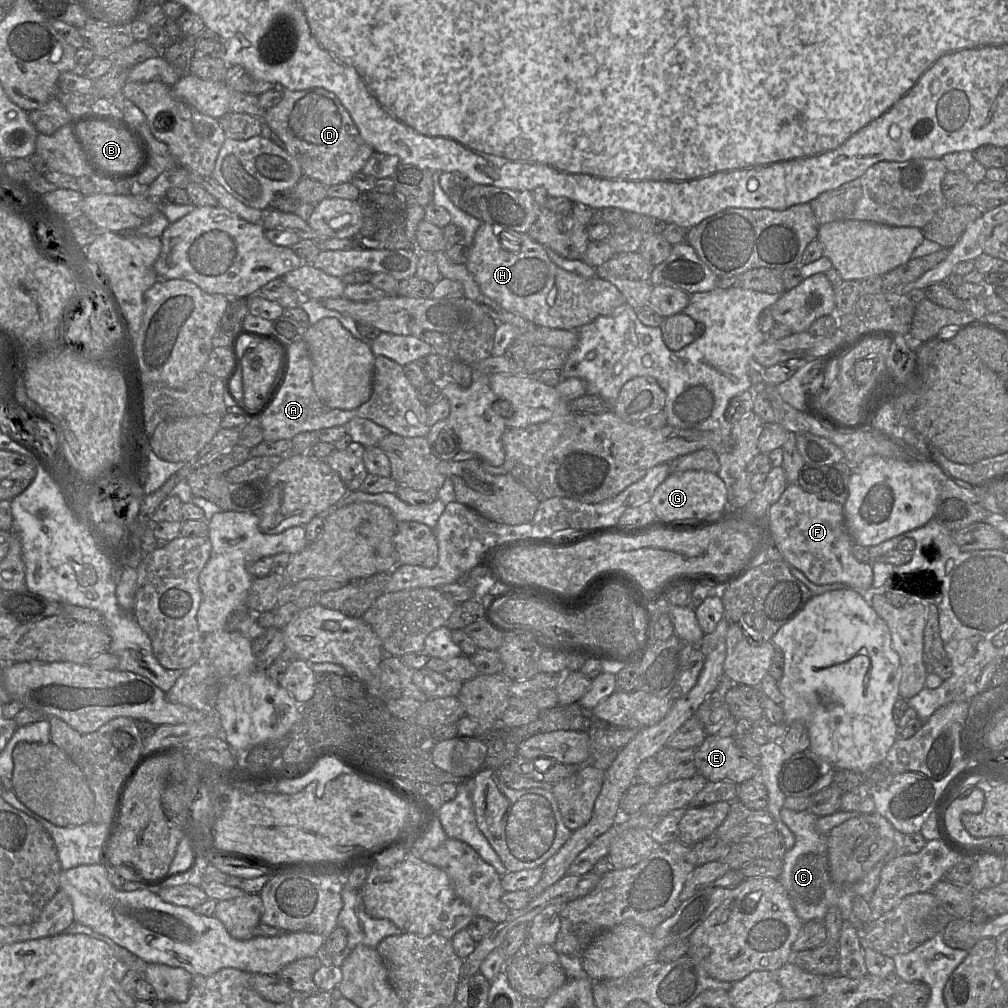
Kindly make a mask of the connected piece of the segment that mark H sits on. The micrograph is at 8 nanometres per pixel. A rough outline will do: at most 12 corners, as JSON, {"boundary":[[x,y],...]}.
{"boundary":[[482,223],[466,267],[538,327],[576,330],[625,303],[529,236]]}

